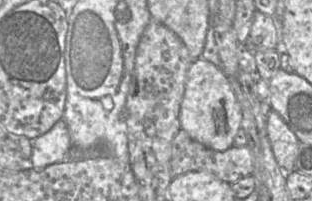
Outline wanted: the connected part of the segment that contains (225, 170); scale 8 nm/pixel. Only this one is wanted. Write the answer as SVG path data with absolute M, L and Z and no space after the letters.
M180 129L172 141L172 156L170 173L172 179L190 171L206 171L230 184L252 175L253 154L248 146L236 147L233 145L225 151L216 151L192 139L183 129Z

